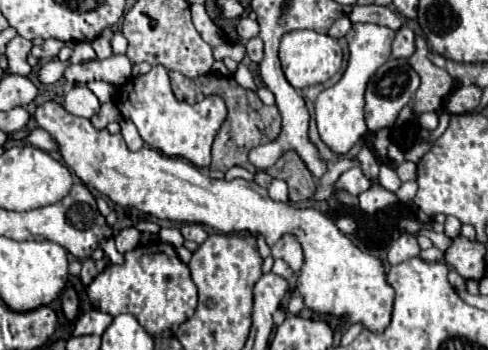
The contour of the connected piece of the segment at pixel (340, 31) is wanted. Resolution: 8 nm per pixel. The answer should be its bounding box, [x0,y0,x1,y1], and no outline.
[329,17,351,39]

